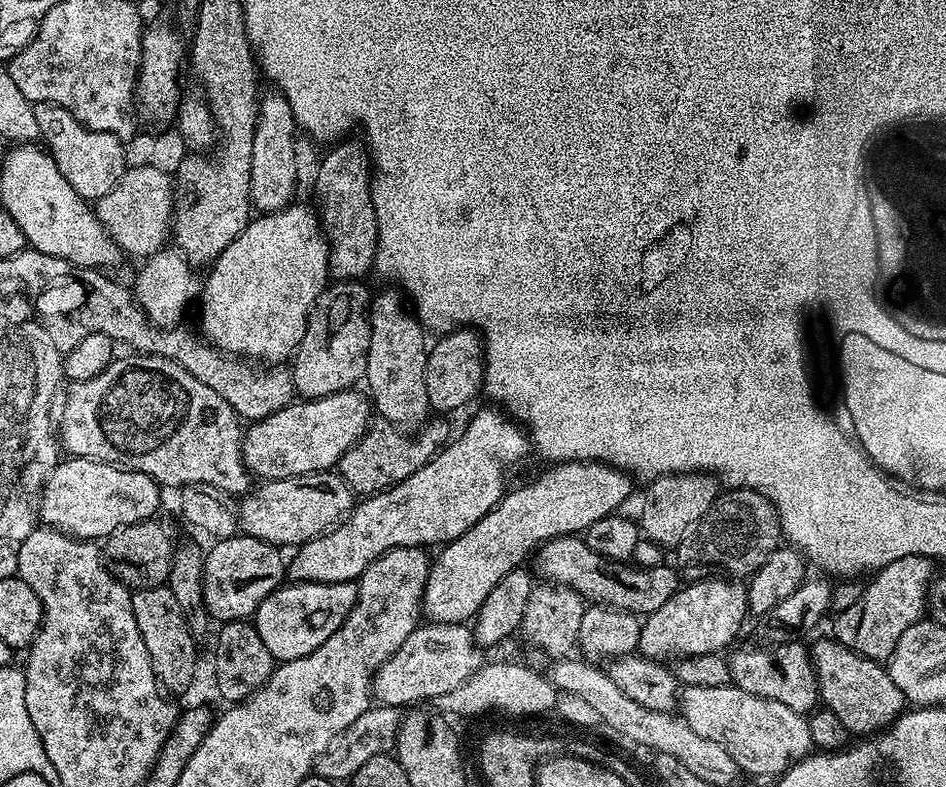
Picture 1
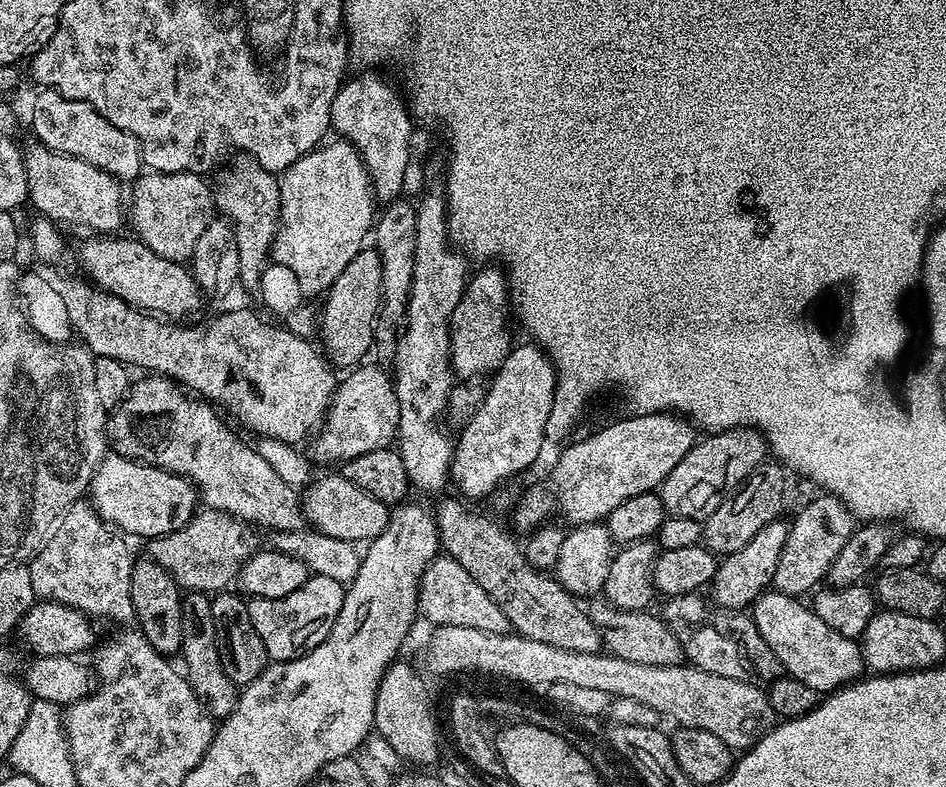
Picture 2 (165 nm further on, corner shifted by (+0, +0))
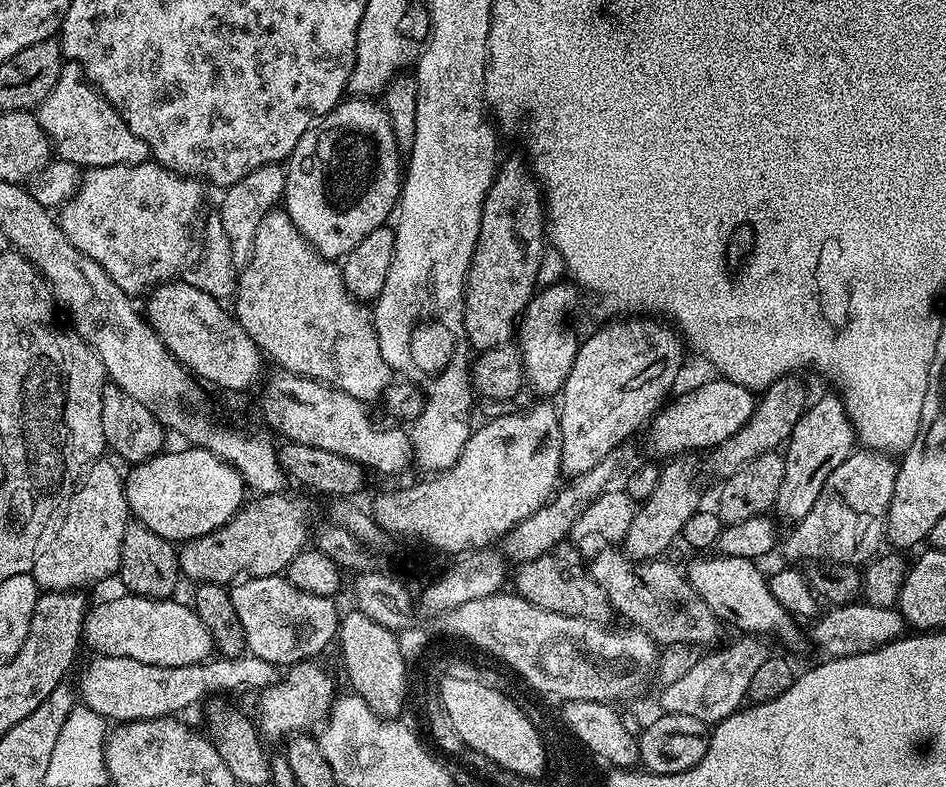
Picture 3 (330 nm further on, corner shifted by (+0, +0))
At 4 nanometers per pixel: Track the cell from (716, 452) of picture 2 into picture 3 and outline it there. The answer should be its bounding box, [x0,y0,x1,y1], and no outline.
[710,374,810,477]

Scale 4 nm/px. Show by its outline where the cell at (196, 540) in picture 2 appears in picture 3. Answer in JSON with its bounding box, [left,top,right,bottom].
[179,492,310,586]

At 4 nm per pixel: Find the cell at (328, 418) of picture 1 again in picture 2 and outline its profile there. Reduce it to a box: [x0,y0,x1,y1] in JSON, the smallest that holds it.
[310,363,400,465]

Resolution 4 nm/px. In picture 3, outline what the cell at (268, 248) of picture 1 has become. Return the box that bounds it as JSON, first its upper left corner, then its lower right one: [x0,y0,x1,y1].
[282,98,402,261]

